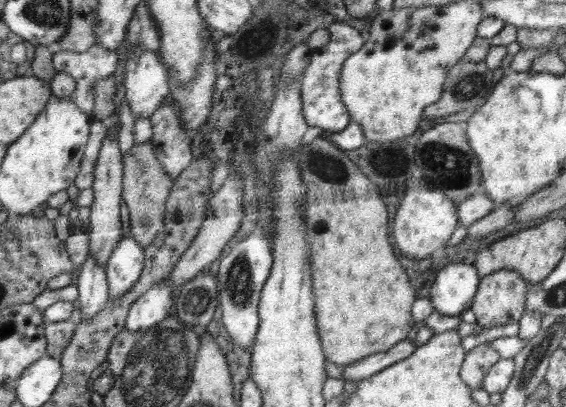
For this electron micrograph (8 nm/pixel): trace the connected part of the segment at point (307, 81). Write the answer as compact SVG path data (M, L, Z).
M336 22L328 26L327 29L330 32L330 41L318 51L311 52L309 55L310 65L306 67L306 71L299 80L299 87L306 123L336 133L336 131L341 132L352 123L346 106L342 102L339 77L346 58L358 51L364 41L352 22Z

